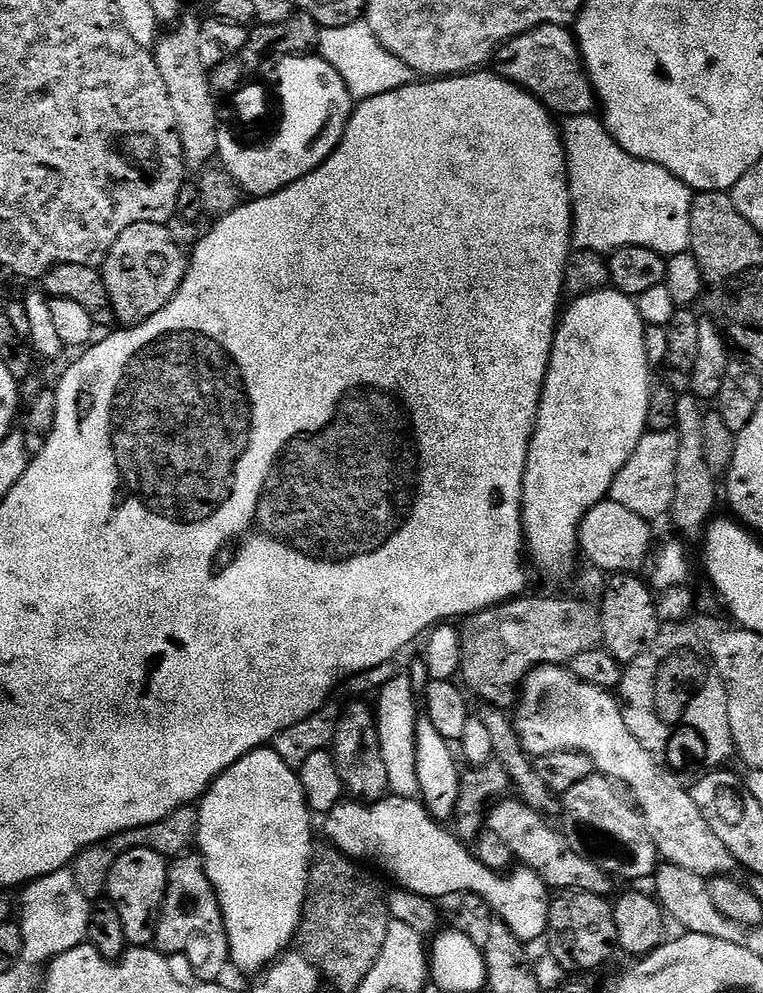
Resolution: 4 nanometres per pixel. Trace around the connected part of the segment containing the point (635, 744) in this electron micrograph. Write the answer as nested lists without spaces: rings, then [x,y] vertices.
[[[543,664],[533,668],[523,682],[518,703],[514,708],[514,723],[520,747],[529,756],[535,758],[559,752],[581,752],[596,763],[596,772],[599,775],[608,777],[612,782],[621,780],[632,791],[631,799],[644,816],[648,833],[652,835],[652,841],[656,844],[657,853],[667,863],[682,866],[682,870],[705,878],[726,876],[737,871],[736,860],[730,854],[730,850],[722,846],[718,834],[710,830],[710,822],[706,822],[702,810],[698,810],[691,791],[680,785],[681,777],[653,758],[642,746],[642,742],[638,742],[638,738],[630,734],[630,726],[626,726],[624,709],[619,699],[609,689],[587,684],[585,680],[573,674],[571,667],[563,664]]]

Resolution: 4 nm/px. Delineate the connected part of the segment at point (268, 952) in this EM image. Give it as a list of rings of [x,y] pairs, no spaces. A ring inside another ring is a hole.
[[[265,746],[246,754],[246,758],[234,762],[234,766],[230,766],[230,770],[223,772],[204,793],[199,801],[198,811],[200,813],[200,825],[196,831],[196,844],[198,845],[199,855],[204,858],[206,874],[214,886],[220,909],[224,915],[231,963],[233,965],[237,964],[240,968],[245,968],[246,971],[252,972],[251,974],[259,973],[267,968],[269,964],[279,960],[289,945],[295,941],[300,926],[300,915],[304,913],[304,898],[308,895],[308,870],[312,867],[314,855],[314,843],[312,844],[312,819],[314,819],[314,816],[304,797],[302,782],[297,769],[286,766],[286,762],[282,762],[282,758],[278,758],[275,747]]]

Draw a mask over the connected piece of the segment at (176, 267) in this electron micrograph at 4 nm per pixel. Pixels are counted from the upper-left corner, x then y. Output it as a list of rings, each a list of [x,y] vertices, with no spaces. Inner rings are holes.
[[[138,222],[130,226],[130,230],[122,230],[102,265],[106,290],[117,321],[124,326],[135,326],[158,314],[158,310],[165,308],[182,286],[189,263],[185,249],[176,245],[165,225]]]

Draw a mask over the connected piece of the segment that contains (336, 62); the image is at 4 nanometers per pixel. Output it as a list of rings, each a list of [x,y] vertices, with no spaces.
[[[367,22],[323,29],[320,34],[318,55],[326,62],[330,62],[334,70],[338,70],[342,82],[346,82],[348,92],[356,102],[369,100],[378,94],[386,94],[390,90],[404,88],[414,80],[414,73],[410,70],[410,66],[394,58],[390,50],[380,45],[374,30],[370,30]]]

